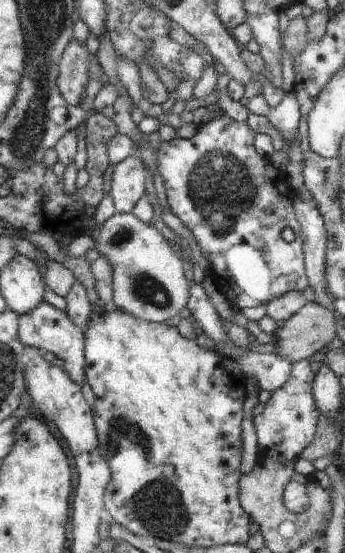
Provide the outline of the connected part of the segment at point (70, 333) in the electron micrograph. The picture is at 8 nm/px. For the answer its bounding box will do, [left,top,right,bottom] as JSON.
[19,302,86,379]

